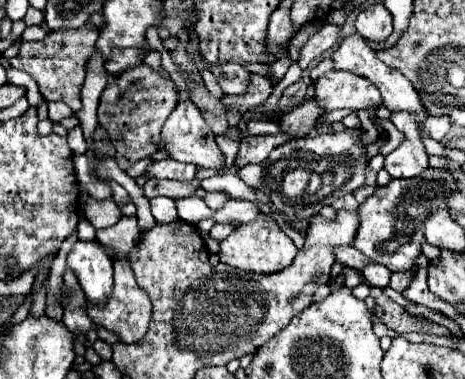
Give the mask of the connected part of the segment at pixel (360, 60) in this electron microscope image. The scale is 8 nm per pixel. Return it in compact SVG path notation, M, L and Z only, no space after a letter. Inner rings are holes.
M355 32L355 34L351 34L351 36L347 36L347 38L341 40L339 48L333 52L333 62L335 62L335 68L337 68L337 70L353 72L353 74L357 74L357 76L363 76L363 78L371 80L371 82L379 88L379 92L381 92L381 96L383 96L383 104L385 104L391 112L395 112L395 110L413 112L413 114L417 116L417 124L419 124L419 126L421 126L421 122L427 118L427 114L425 114L425 110L423 110L423 106L421 106L419 94L413 90L413 86L407 82L407 78L405 78L399 70L395 70L395 68L387 66L385 62L381 62L381 60L377 58L377 50L371 48L369 42L367 42L359 32Z

